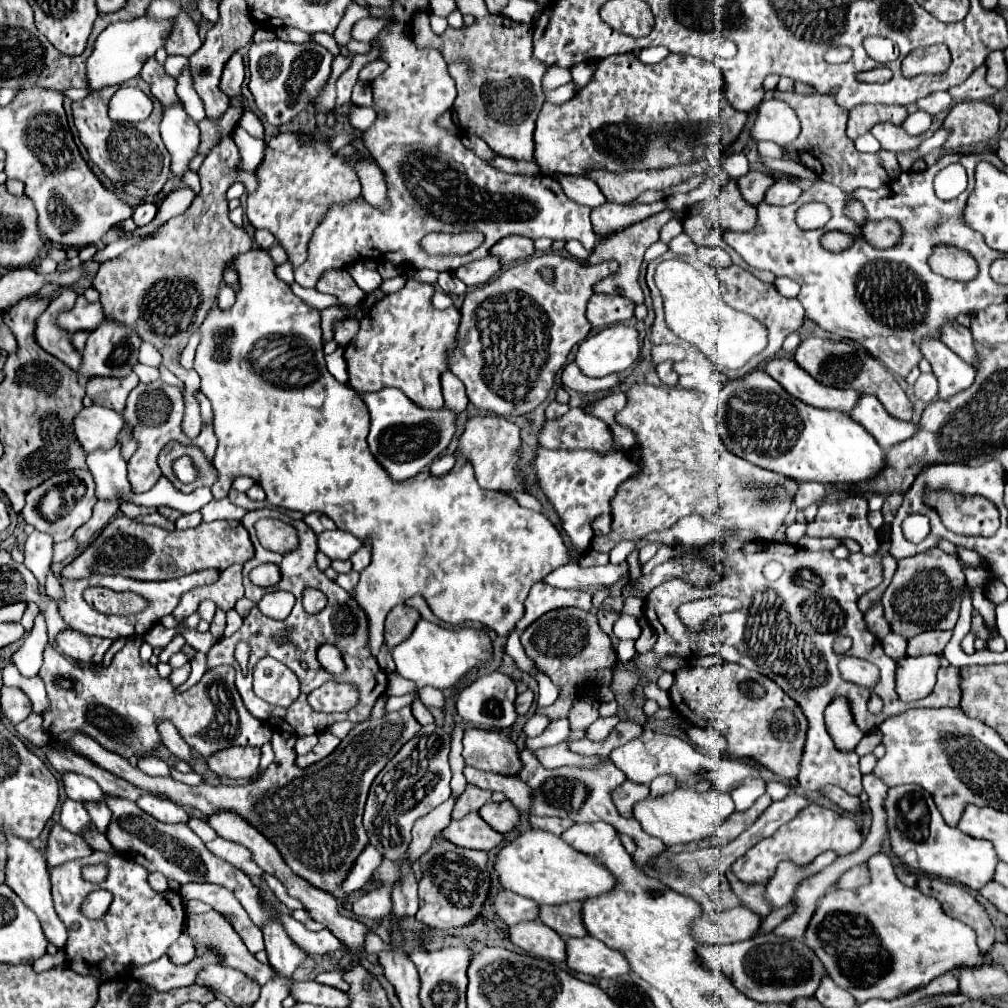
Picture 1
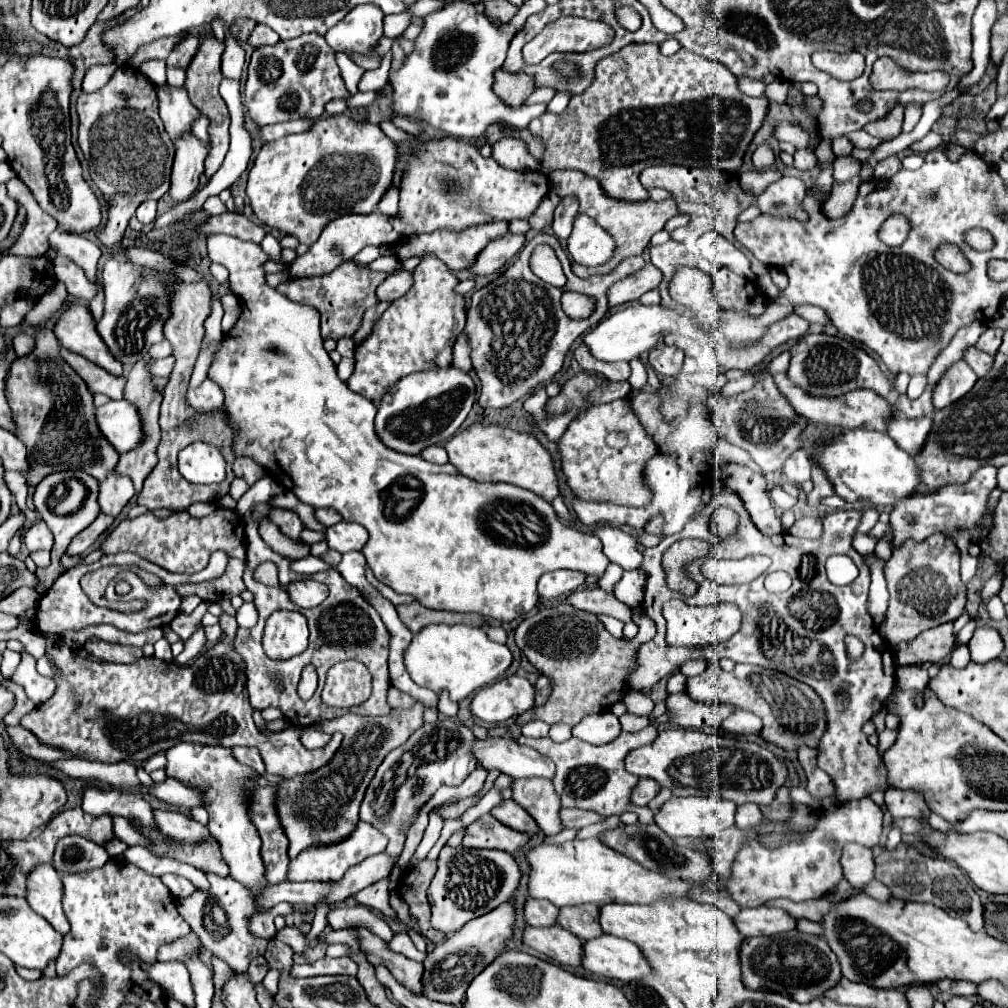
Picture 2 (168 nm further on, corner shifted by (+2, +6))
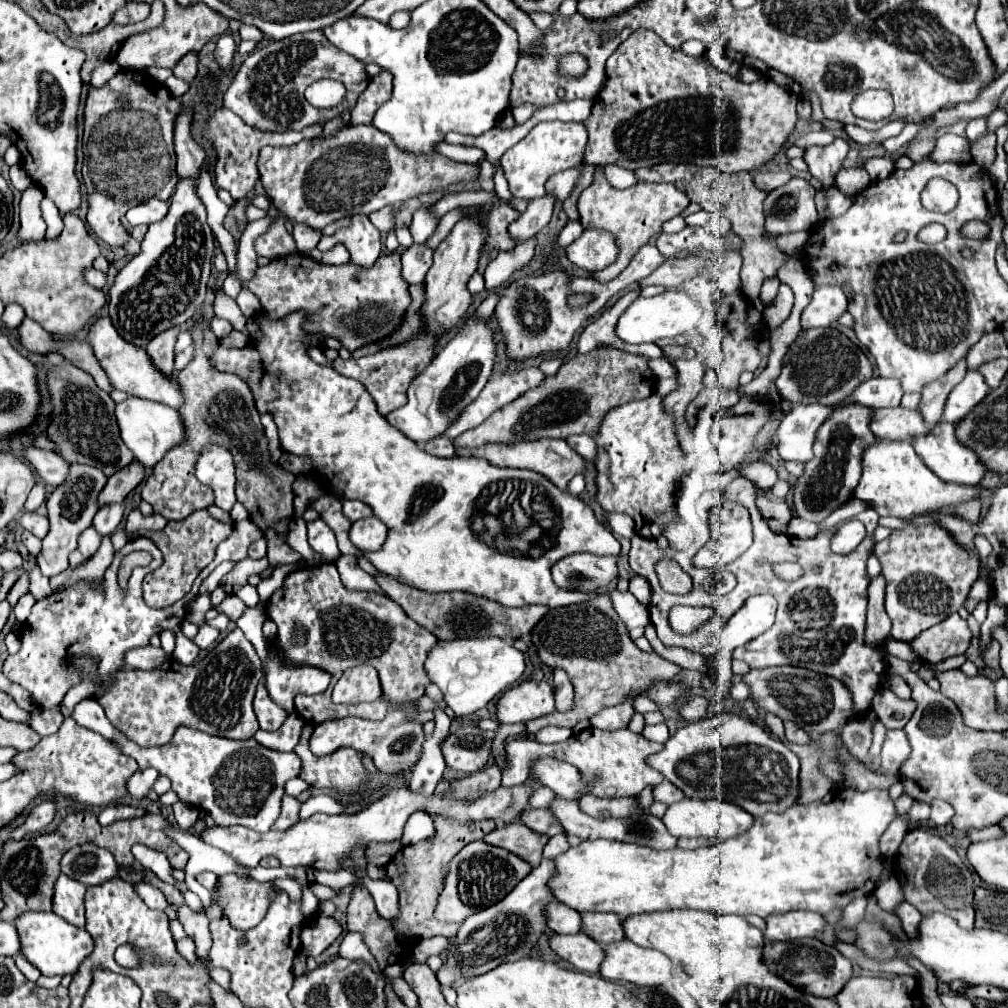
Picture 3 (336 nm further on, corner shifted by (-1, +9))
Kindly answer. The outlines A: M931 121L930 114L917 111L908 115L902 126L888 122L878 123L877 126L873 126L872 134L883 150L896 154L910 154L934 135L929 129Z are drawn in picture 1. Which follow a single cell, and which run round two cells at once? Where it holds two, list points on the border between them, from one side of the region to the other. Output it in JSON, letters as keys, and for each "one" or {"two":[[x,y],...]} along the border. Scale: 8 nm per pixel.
{"A":{"two":[[902,126],[911,135],[929,130]]}}

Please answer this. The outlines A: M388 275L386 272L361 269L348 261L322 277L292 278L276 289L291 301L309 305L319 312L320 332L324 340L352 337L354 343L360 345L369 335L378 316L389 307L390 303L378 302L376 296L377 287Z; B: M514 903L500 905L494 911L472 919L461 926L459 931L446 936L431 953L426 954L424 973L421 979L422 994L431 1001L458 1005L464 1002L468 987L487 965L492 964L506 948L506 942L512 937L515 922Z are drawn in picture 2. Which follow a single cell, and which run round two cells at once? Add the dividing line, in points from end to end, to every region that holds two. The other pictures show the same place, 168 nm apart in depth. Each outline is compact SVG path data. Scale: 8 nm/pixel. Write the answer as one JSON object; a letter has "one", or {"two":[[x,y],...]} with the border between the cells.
{"A":{"two":[[378,302],[372,304],[361,315],[361,321],[352,336]]},"B":"one"}

